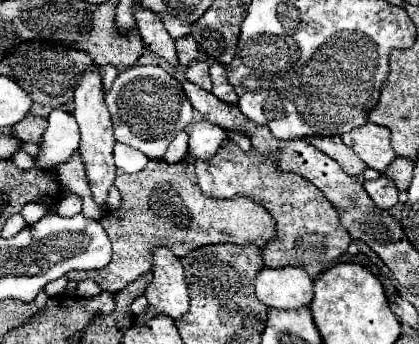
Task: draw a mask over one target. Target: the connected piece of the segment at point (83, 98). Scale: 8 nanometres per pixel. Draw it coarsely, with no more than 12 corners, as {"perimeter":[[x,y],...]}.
{"perimeter":[[101,66],[85,68],[73,116],[97,204],[113,186],[113,122]]}

